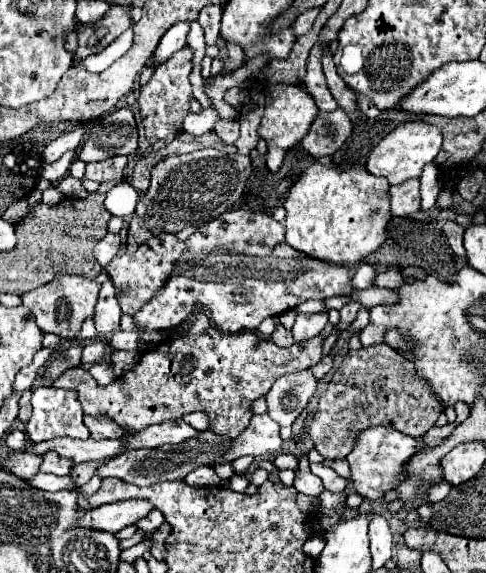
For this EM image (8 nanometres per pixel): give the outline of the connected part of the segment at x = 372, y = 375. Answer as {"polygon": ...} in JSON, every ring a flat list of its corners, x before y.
{"polygon":[[387,344,349,350,333,374,319,408,311,420,311,438,323,458,345,458,357,442,361,430,371,426,391,426,407,436,421,438,435,426,441,404,435,400,427,380,419,378,413,366]]}

